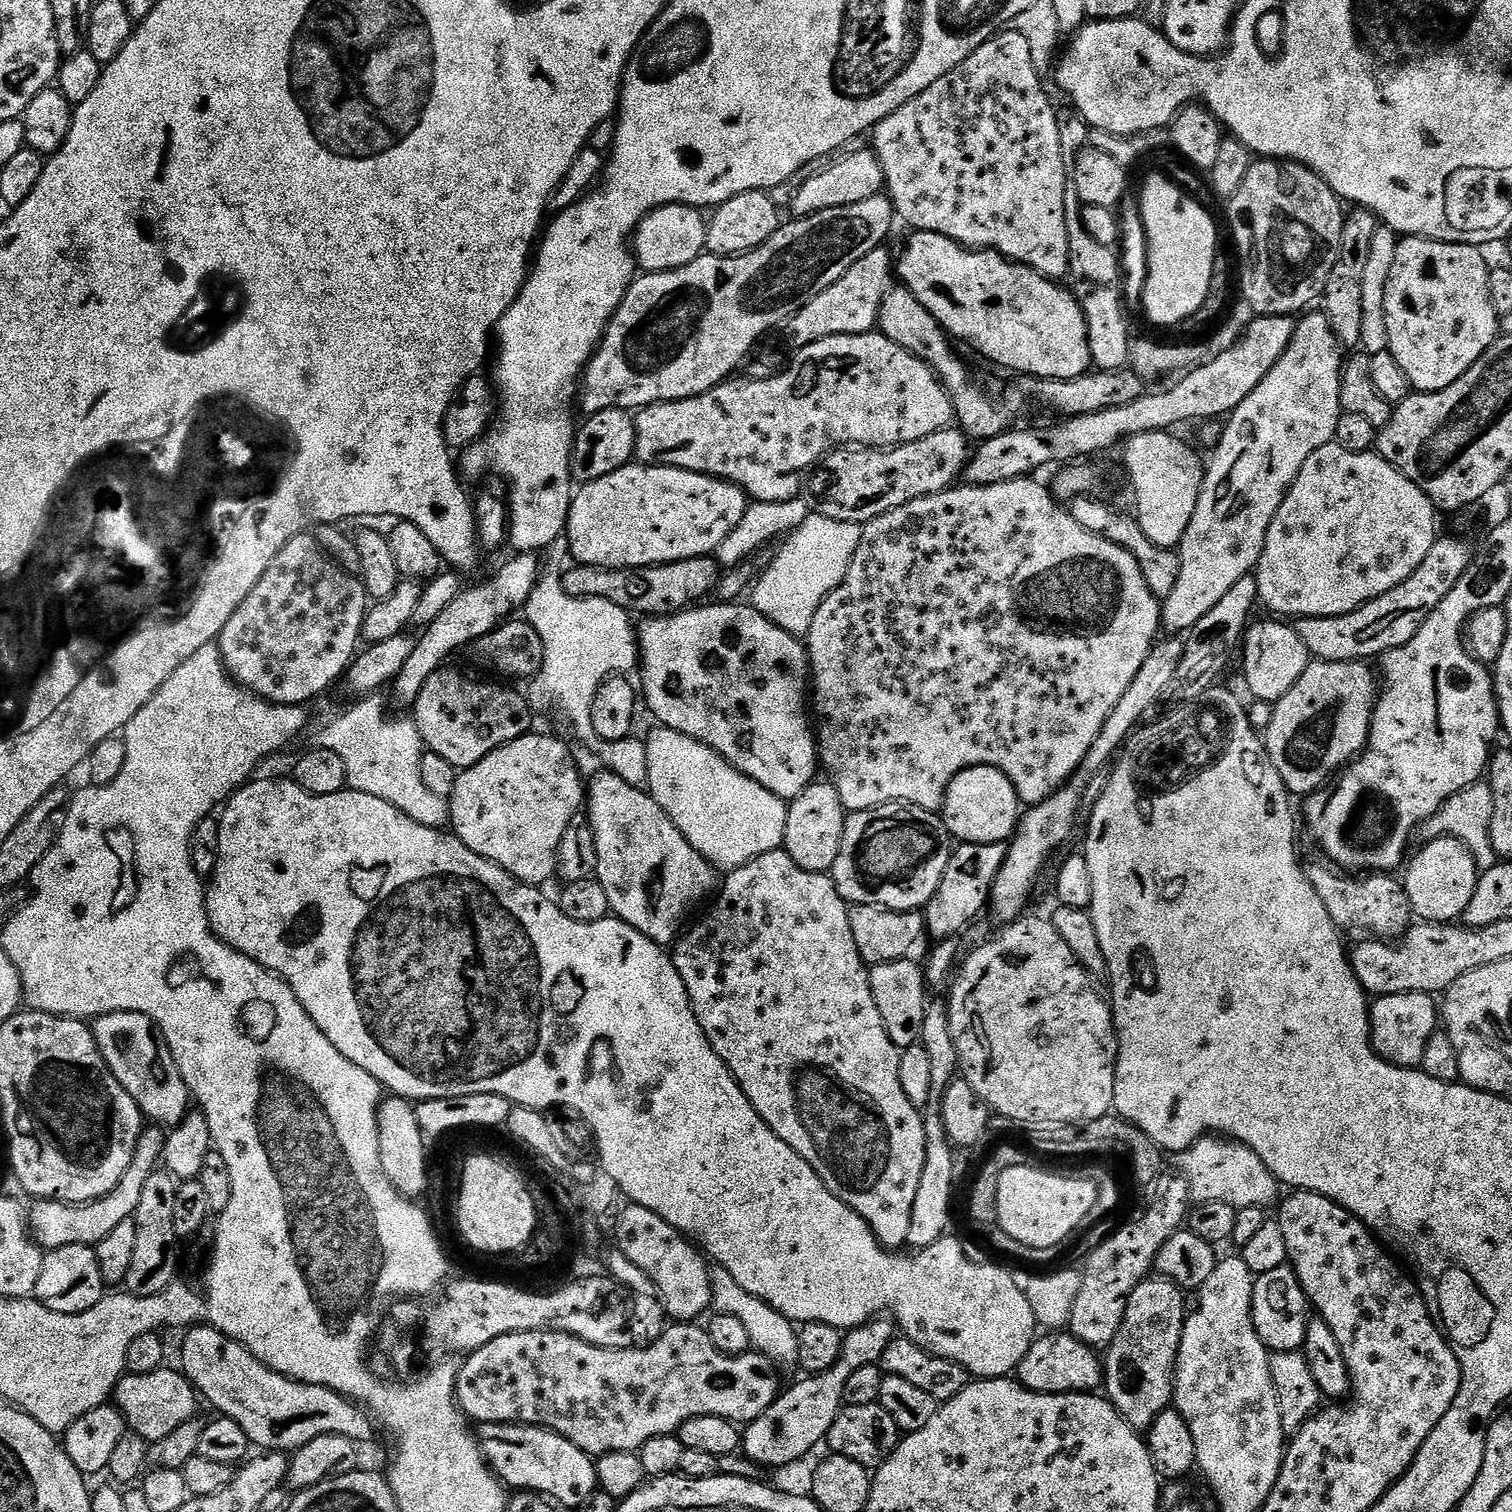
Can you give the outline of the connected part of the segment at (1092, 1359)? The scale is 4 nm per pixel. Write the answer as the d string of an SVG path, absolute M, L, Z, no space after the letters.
M1052 1330L1047 1334L1037 1335L1030 1350L1026 1350L1026 1358L1022 1358L1018 1369L1018 1379L1025 1388L1035 1392L1046 1394L1095 1393L1104 1383L1104 1365L1097 1349L1086 1346L1067 1331Z

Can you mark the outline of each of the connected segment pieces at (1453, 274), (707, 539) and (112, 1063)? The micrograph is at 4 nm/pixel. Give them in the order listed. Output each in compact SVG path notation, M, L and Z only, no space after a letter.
M1405 236L1396 245L1394 266L1390 266L1384 295L1387 351L1416 392L1446 390L1446 386L1458 382L1501 335L1501 321L1494 306L1490 306L1490 264L1480 252L1483 251L1475 244L1447 244L1441 240L1427 240L1425 236Z
M639 462L606 474L594 482L583 485L573 495L568 511L566 541L577 565L585 568L652 568L655 564L674 564L699 556L712 556L718 546L742 522L749 499L737 484L703 476L681 468L662 468Z
M111 1012L105 1016L96 1017L91 1029L96 1036L102 1058L108 1063L109 1070L114 1074L114 1078L118 1078L118 1082L130 1094L130 1098L134 1098L141 1113L153 1125L163 1126L168 1130L181 1124L184 1121L184 1115L190 1111L190 1093L174 1062L174 1054L170 1054L170 1046L160 1029L156 1027L155 1022L146 1014Z

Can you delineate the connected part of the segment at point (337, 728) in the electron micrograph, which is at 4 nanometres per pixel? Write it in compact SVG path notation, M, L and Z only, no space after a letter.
M373 694L357 699L357 704L334 717L328 724L326 746L346 762L346 778L351 791L374 794L374 798L390 802L390 806L402 810L422 826L447 829L450 824L449 801L438 798L438 794L430 794L422 782L420 763L426 749L415 719L392 717L380 698Z

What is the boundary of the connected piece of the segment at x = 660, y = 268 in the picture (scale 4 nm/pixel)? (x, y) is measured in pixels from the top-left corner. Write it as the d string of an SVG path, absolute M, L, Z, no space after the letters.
M667 204L664 208L655 208L640 222L634 233L634 259L645 273L669 272L675 268L694 262L705 251L708 226L702 222L699 208L689 208L687 204Z

